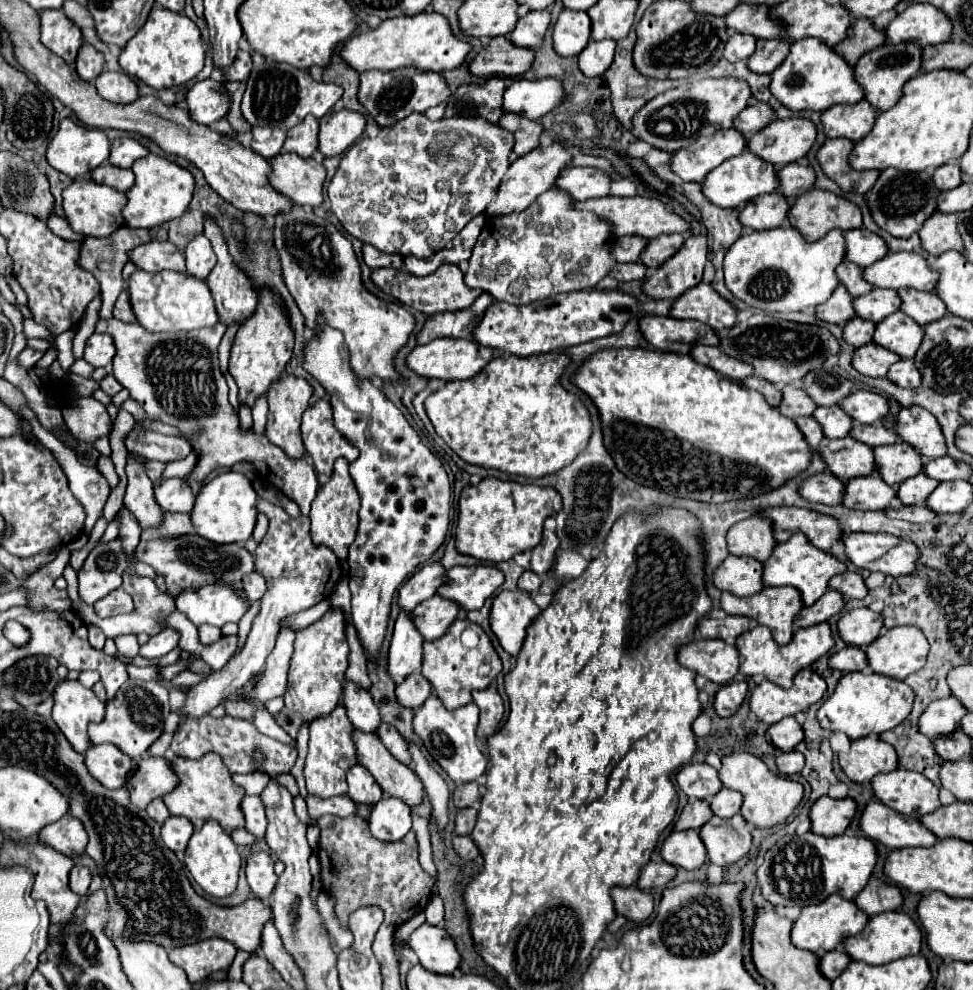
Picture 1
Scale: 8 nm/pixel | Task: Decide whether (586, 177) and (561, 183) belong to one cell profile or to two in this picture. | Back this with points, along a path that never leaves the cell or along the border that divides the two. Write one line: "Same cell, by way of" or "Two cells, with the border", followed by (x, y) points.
Same cell, by way of (574, 178)

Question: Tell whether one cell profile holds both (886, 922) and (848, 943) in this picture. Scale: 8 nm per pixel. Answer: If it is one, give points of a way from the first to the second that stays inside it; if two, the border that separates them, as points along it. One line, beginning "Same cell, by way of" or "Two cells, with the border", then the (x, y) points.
Same cell, by way of (872, 955)

